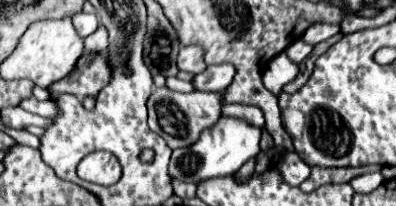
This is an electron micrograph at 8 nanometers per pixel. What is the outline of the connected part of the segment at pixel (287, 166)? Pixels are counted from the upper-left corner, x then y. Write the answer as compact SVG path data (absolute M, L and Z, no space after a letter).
M284 153L276 167L282 171L284 181L294 187L298 187L302 181L306 181L308 173L310 173L310 167L296 153Z

